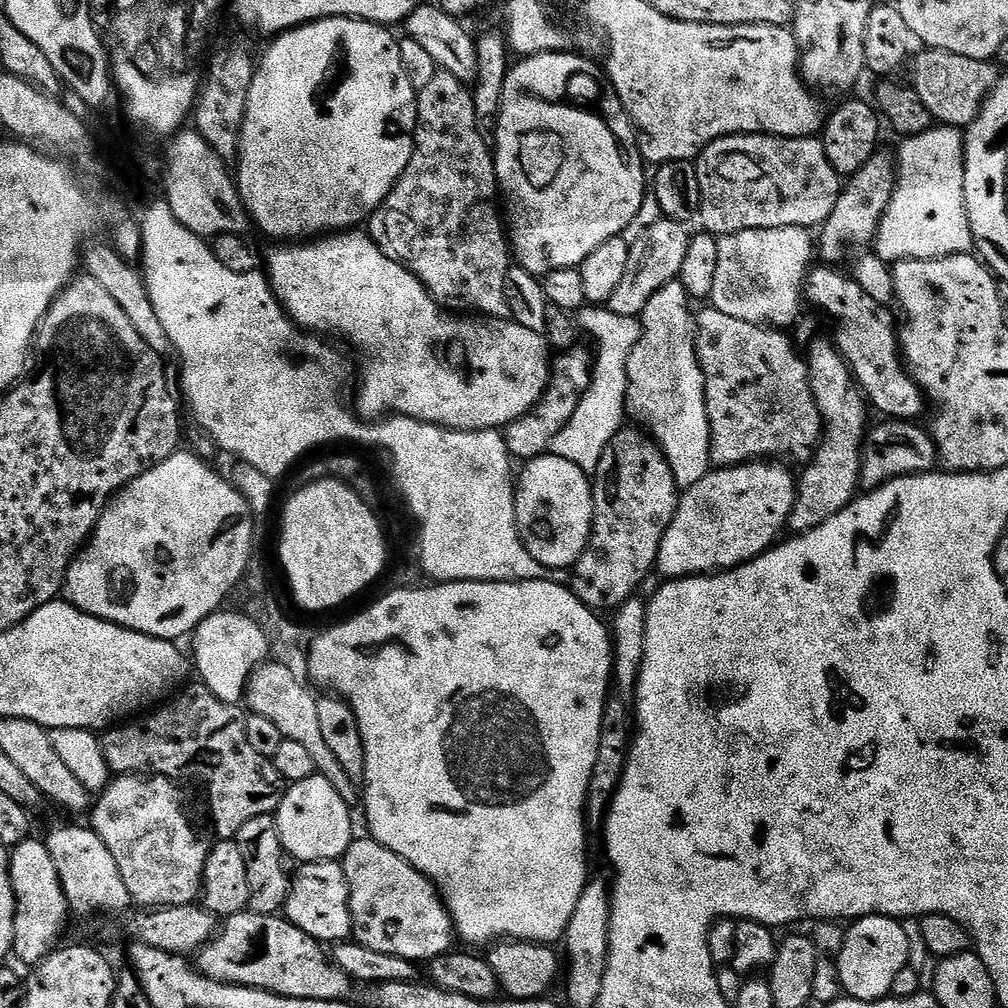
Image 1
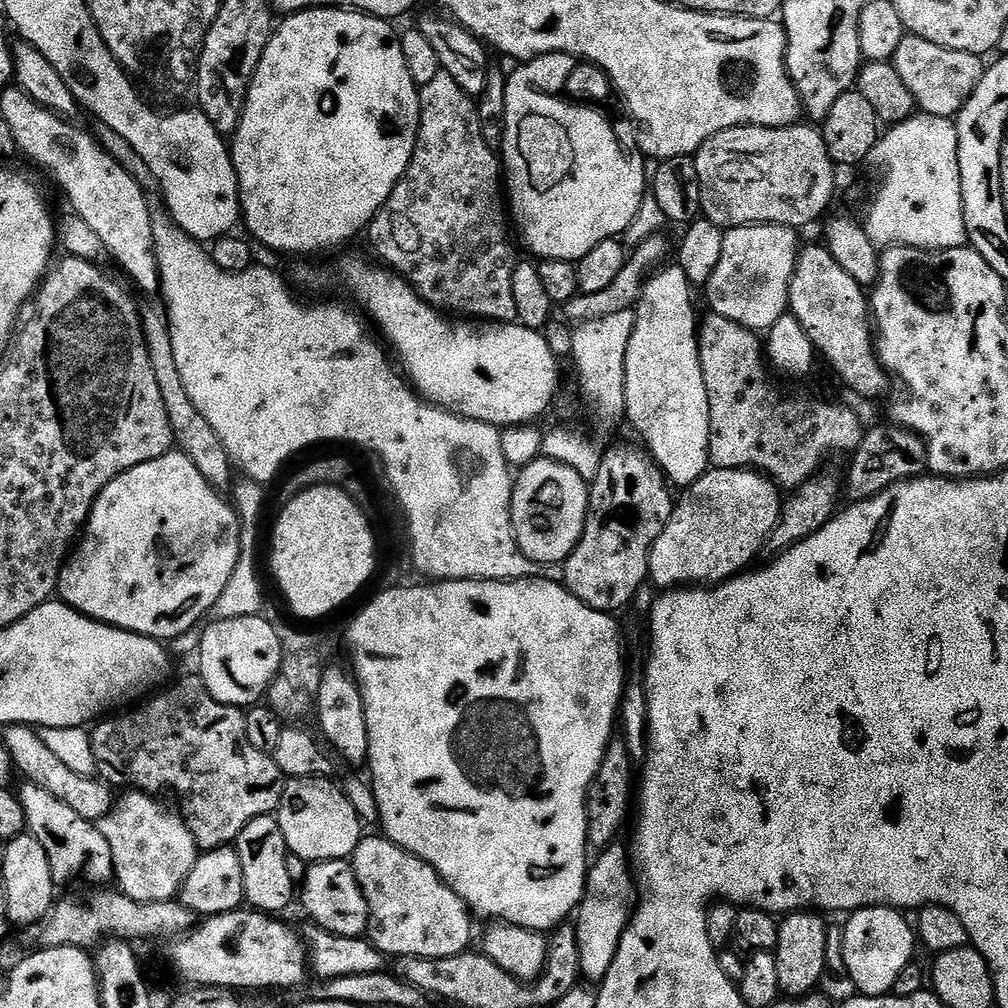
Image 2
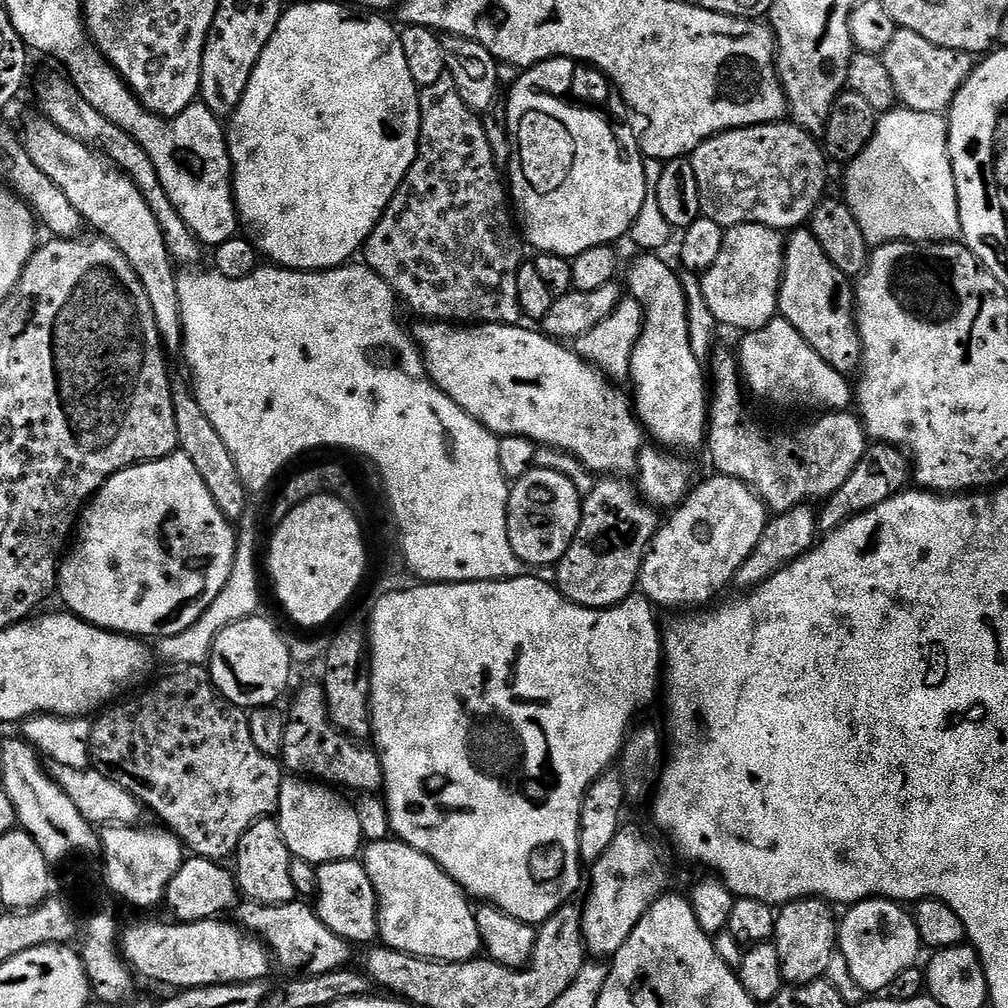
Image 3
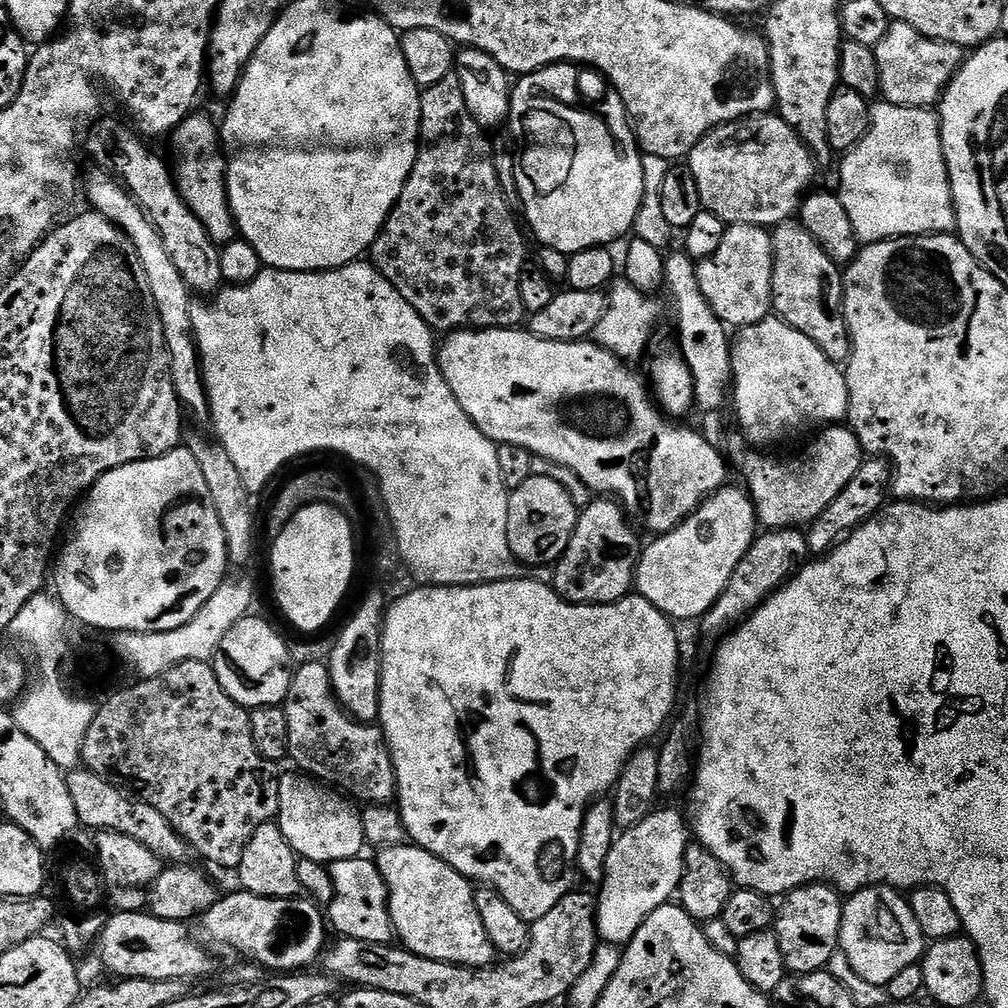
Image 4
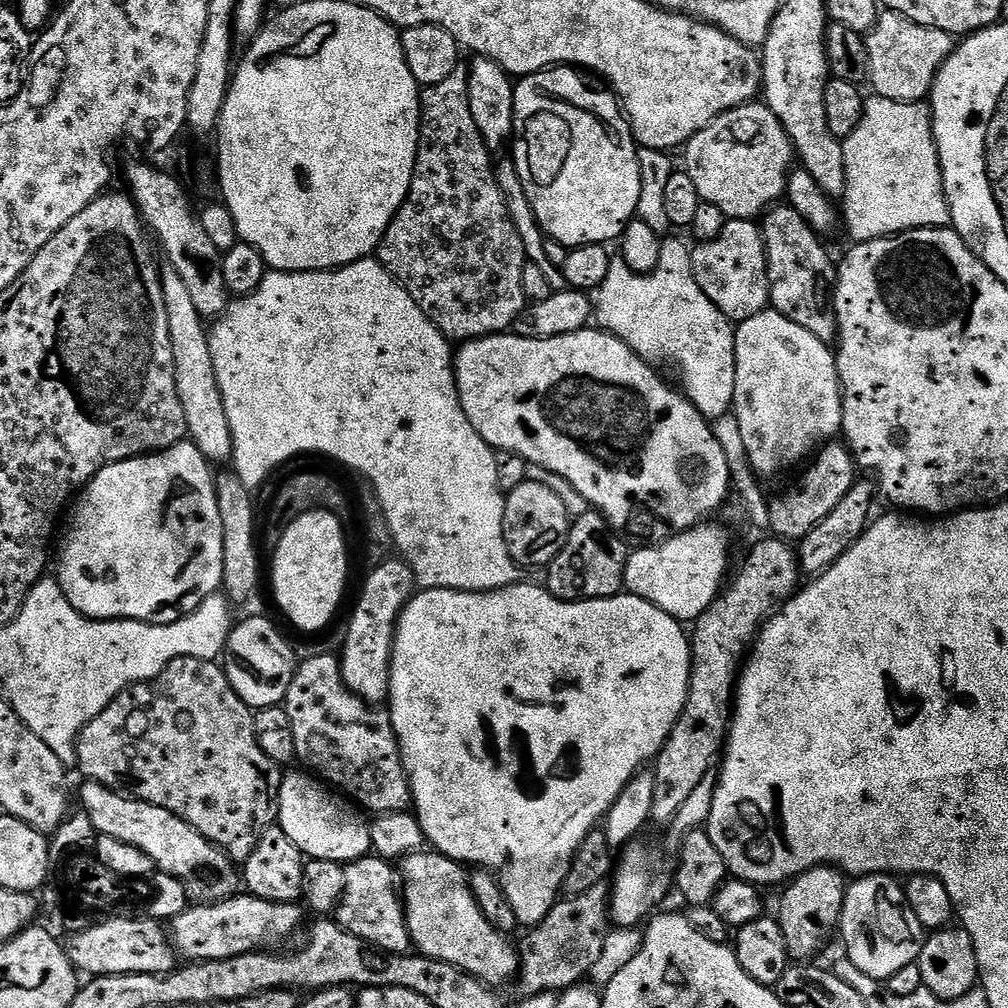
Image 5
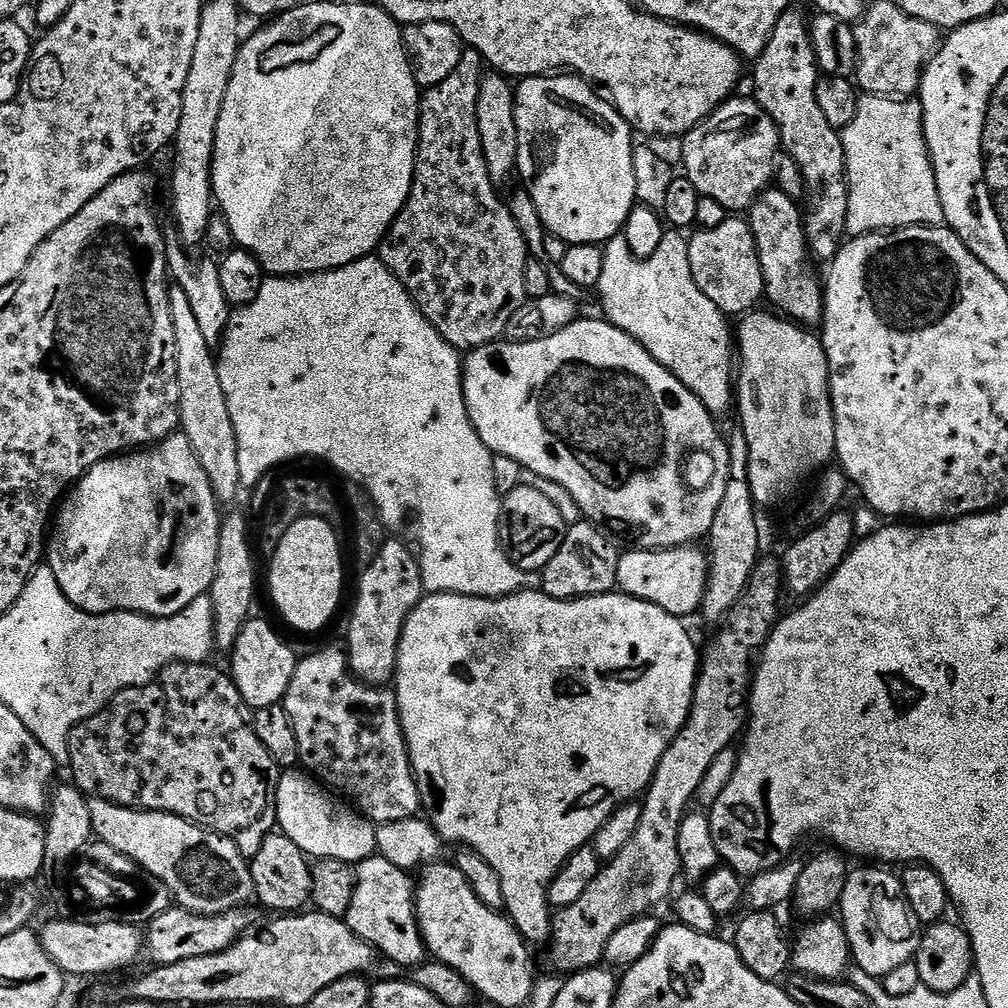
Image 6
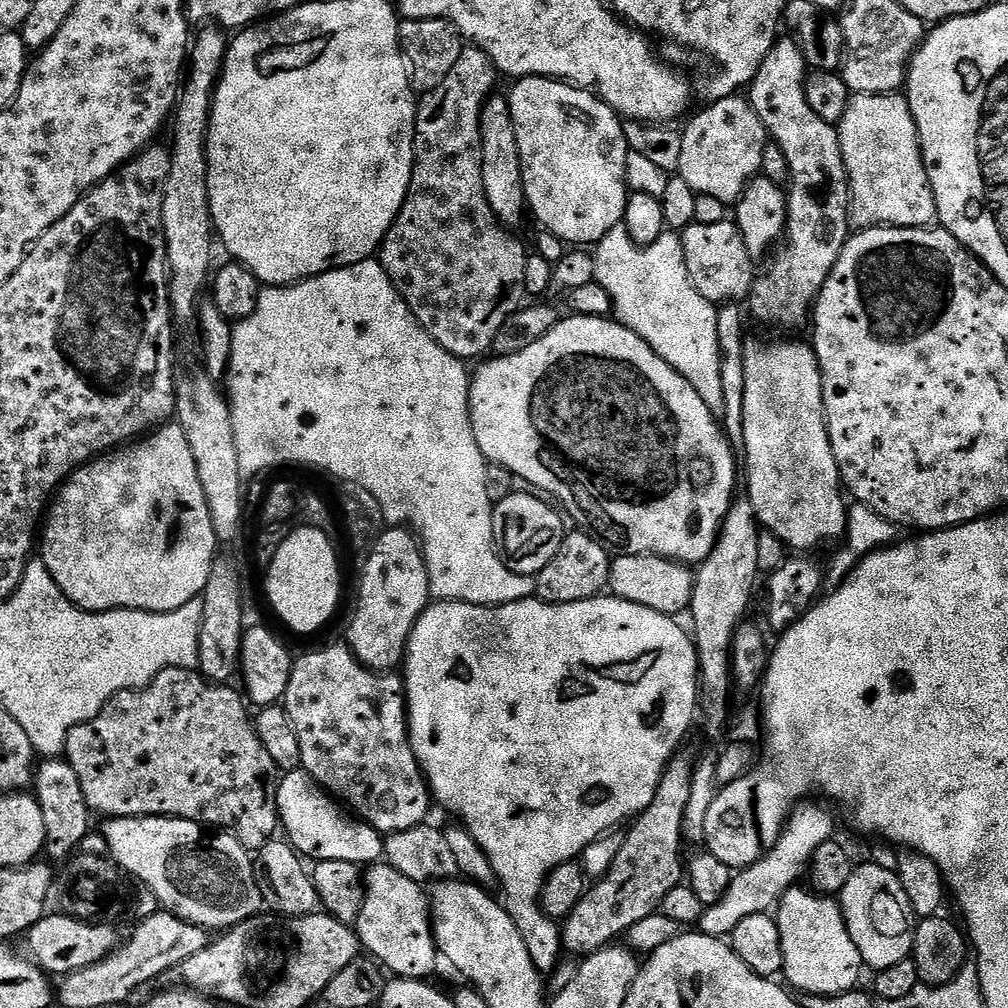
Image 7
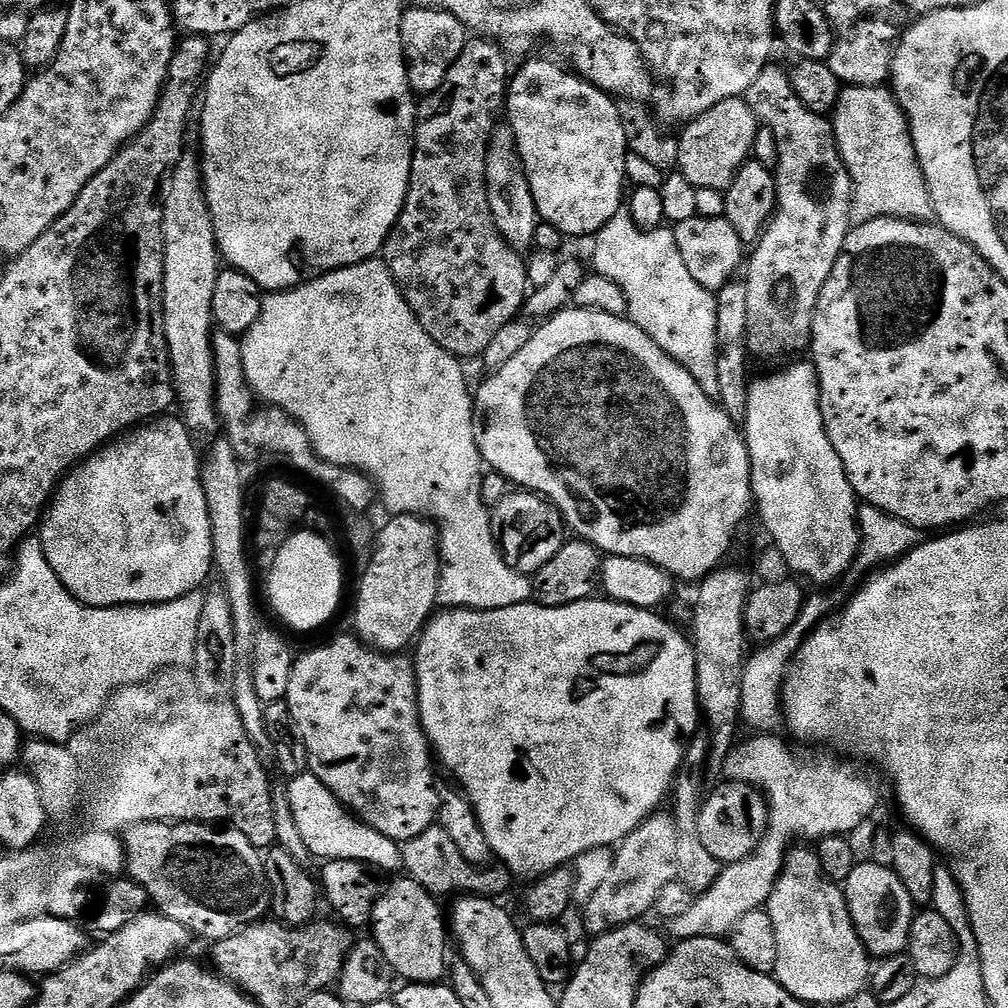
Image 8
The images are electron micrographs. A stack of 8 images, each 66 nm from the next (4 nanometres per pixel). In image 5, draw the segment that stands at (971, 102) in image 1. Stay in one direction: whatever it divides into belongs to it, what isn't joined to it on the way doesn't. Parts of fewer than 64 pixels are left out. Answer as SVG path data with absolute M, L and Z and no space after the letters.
M881 11L876 24L864 36L868 55L868 79L871 91L894 102L919 104L929 99L940 67L950 58L957 41L946 30L918 26L897 12Z

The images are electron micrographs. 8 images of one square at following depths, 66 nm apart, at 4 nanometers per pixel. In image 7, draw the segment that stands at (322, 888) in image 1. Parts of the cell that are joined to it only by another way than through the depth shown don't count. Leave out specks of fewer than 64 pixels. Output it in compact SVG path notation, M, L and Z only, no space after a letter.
M379 862L367 869L362 914L358 914L354 927L361 949L393 977L423 981L431 977L428 975L436 968L438 949L432 933L429 893L418 882L406 878L406 874L398 874L391 864Z

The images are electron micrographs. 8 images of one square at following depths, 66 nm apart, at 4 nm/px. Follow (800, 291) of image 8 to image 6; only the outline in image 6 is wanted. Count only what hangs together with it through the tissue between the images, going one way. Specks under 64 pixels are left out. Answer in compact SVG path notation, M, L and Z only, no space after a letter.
M786 11L782 14L782 18L778 18L778 26L774 26L774 34L770 34L770 42L766 42L766 50L762 50L762 54L755 61L756 73L752 76L752 84L756 87L754 99L762 106L762 110L766 110L766 114L770 114L780 135L781 149L797 163L804 179L806 203L808 202L804 218L804 233L808 235L811 255L817 261L830 262L836 257L840 245L846 240L844 227L848 213L848 171L841 133L834 126L830 126L830 122L826 122L822 109L818 106L816 87L822 73L816 64L810 20L807 15L804 17L802 13L796 11Z

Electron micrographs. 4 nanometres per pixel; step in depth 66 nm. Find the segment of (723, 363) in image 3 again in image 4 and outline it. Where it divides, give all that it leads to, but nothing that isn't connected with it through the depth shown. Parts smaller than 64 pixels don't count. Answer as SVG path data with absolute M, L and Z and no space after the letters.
M837 422L821 427L816 434L816 441L808 448L808 456L796 456L793 460L767 456L764 453L767 451L750 446L743 435L735 434L729 438L727 455L731 467L733 464L745 480L743 483L748 495L752 497L761 529L803 529L816 520L818 514L822 514L822 510L826 510L826 506L830 506L830 502L834 502L834 498L846 490L850 478L858 474L858 466L865 460L866 453L851 428Z

